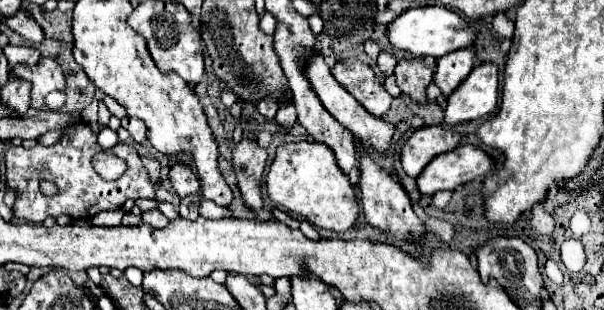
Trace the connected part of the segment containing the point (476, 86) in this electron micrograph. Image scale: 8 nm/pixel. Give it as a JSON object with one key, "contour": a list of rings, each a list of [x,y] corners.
{"contour":[[[479,64],[471,74],[447,96],[445,122],[455,126],[491,114],[497,108],[499,78],[495,64]]]}

